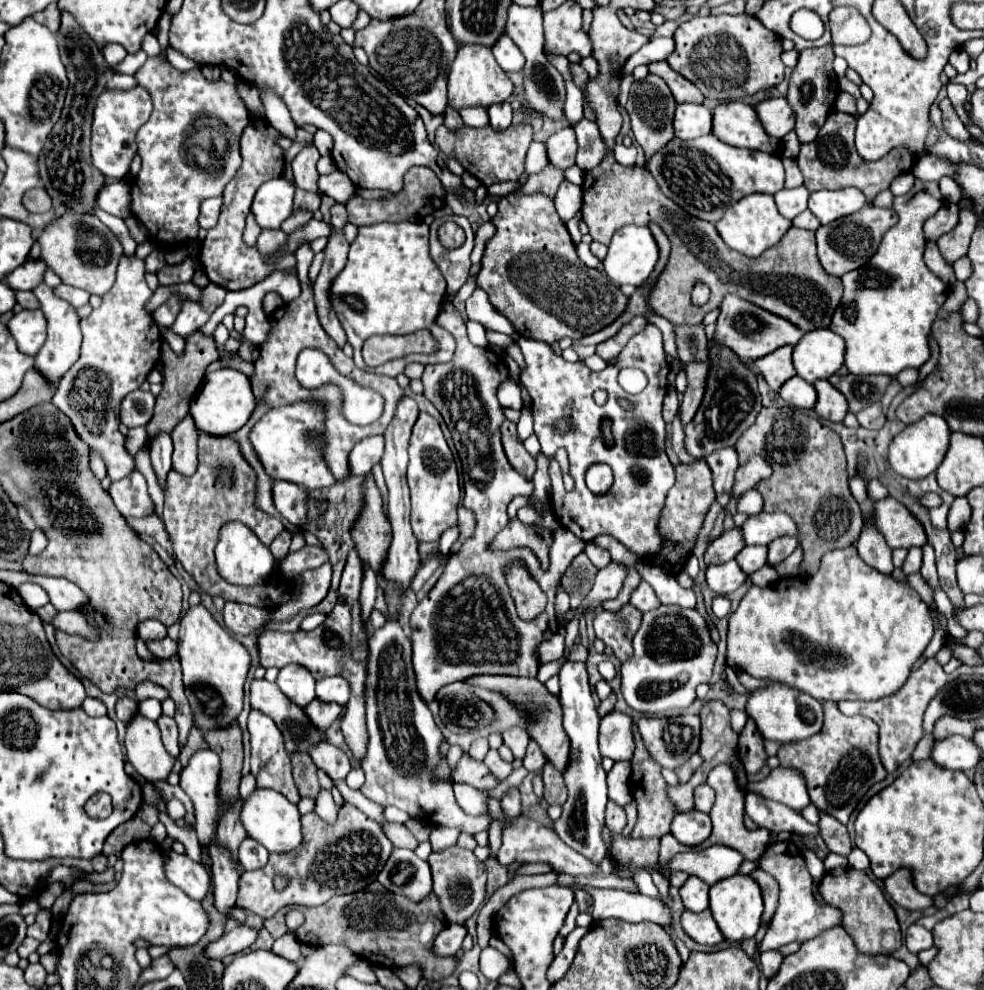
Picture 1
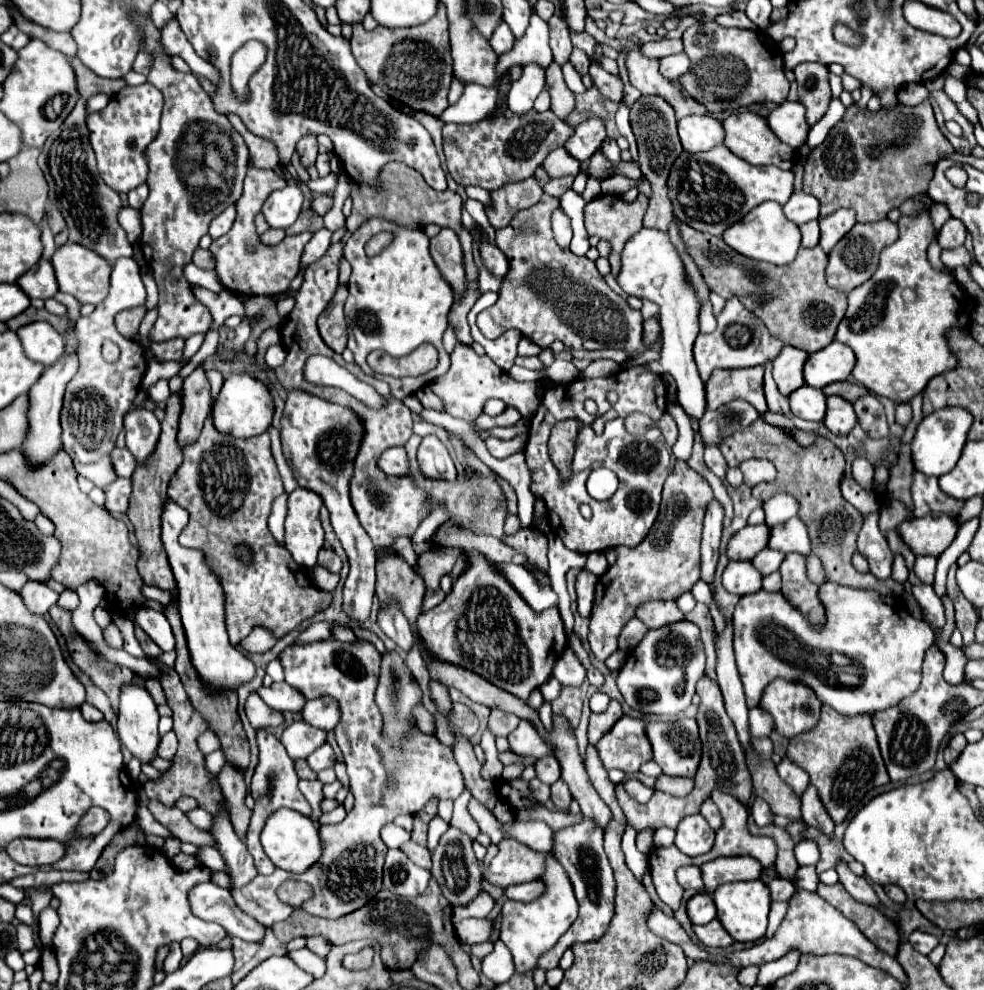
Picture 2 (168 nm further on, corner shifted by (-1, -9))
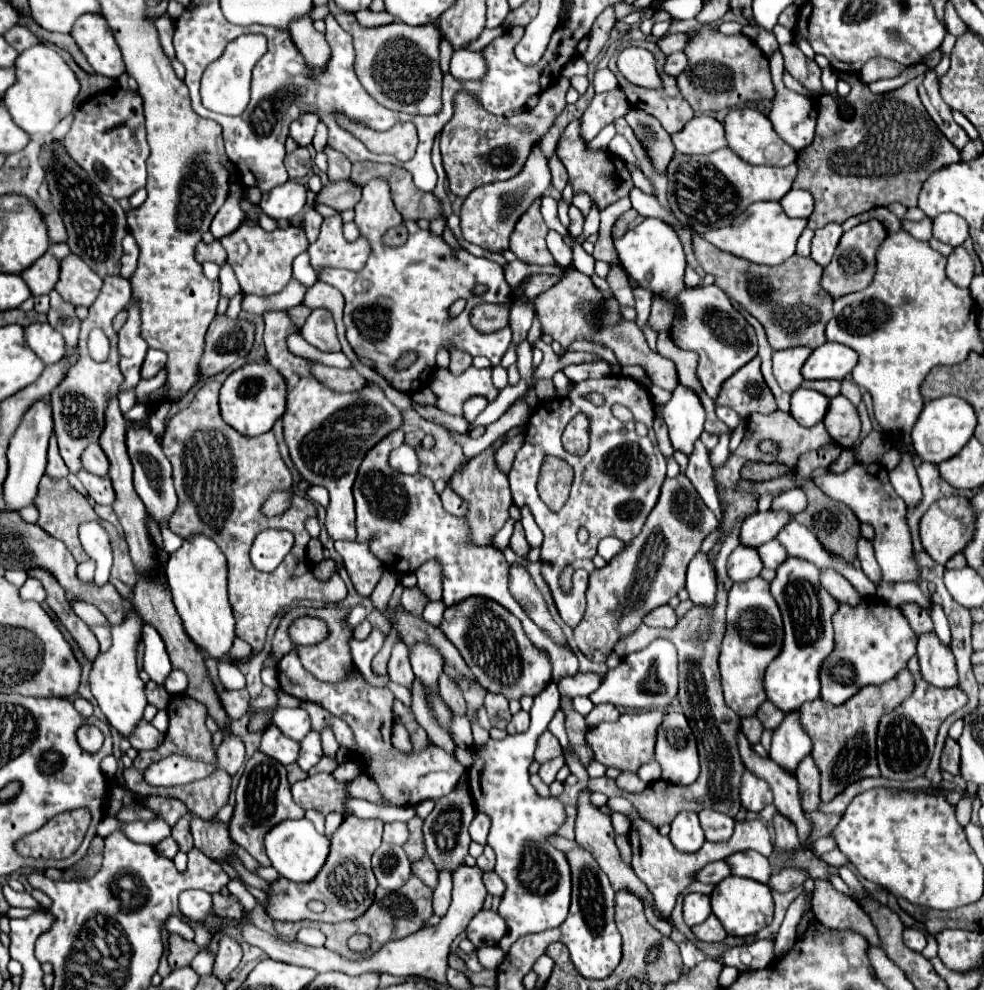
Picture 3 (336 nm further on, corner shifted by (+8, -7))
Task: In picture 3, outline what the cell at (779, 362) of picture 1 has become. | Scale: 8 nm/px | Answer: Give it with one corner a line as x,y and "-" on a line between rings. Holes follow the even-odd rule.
802,346
802,348
782,350
782,352
778,350
772,354
772,360
774,360
772,372
784,392
792,394
796,388
800,388
800,384
804,380
800,374
800,368
806,362
806,358
810,356
810,352
812,352
812,348

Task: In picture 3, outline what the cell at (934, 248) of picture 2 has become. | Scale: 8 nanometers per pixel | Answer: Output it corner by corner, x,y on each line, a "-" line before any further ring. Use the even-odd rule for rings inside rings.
924,218
920,222
902,220
902,226
904,226
906,232
910,232
918,240
930,240
932,238
932,220
930,218

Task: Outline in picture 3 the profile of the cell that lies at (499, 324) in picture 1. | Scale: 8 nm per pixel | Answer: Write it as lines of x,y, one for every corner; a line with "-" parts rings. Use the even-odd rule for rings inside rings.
370,180
362,188
362,198
354,206
354,214
354,222
360,230
360,236
366,238
372,248
366,265
360,272
324,268
319,274
319,280
332,284
344,294
344,326
352,350
358,356
372,360
374,370
384,376
396,390
406,394
418,392
424,382
428,384
430,374
436,366
436,352
452,342
454,346
466,350
472,356
486,356
492,366
498,366
512,340
510,326
492,334
478,334
476,328
470,324
468,314
480,302
510,302
512,290
504,280
502,266
486,258
476,258
466,250
452,252
440,236
434,236
430,230
420,230
414,220
406,220
406,244
396,248
384,246
382,234
388,228
402,224
402,216
392,204
390,188
384,180
-
366,208
372,210
366,214
-
478,284
486,286
484,294
474,294
474,288
-
456,298
466,298
468,306
458,318
450,320
448,306
-
408,350
418,352
418,362
402,372
396,372
392,364
398,360
400,354

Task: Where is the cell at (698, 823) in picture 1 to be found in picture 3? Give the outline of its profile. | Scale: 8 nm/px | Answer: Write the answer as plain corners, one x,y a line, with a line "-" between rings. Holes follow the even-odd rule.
680,812
670,824
670,842
680,852
698,852
704,844
704,834
698,822
698,814

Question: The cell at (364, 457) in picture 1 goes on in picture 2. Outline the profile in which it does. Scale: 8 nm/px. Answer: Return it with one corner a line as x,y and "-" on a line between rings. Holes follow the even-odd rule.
389,448
379,458
379,468
389,476
407,476
409,474
409,460
405,448

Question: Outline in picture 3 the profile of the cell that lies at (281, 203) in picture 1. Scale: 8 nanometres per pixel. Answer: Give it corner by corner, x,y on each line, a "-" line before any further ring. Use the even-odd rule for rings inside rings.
288,180
282,186
264,192
260,200
260,208
264,214
268,214
274,220
280,218
290,220
294,214
302,210
304,202
306,202
306,188
294,180

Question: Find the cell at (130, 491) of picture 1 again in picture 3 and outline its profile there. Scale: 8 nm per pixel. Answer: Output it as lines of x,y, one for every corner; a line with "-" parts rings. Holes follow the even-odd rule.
80,470
78,478
84,484
84,488
88,490
88,494
96,500
96,504
110,506
114,502
114,488
112,488
110,478
100,478
100,476
94,476
86,470

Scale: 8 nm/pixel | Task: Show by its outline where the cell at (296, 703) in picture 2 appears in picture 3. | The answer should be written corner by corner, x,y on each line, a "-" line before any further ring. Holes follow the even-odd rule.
220,662
218,670
220,670
220,682
224,684
226,690
232,690
232,688
244,688
244,686
246,686
244,676
240,674
240,670
234,670
232,664

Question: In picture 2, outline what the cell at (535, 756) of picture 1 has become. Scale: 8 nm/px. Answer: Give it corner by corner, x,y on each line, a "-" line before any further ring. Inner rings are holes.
541,758
537,760
535,768
537,768
537,778
545,784
553,784
561,778
561,766
555,758

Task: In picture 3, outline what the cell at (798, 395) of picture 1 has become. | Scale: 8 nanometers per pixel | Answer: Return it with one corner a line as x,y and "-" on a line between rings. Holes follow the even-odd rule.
798,388
792,392
790,414
802,426
814,426
814,424
822,422
826,410
828,410
828,398
824,394
818,394
818,392
806,390
806,388

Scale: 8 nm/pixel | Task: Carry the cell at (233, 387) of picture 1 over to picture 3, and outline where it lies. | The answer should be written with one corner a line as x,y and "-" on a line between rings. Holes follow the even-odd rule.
246,364
234,370
220,388
222,420
244,436
260,436
268,432
276,418
284,414
284,404
286,404
284,378
268,364

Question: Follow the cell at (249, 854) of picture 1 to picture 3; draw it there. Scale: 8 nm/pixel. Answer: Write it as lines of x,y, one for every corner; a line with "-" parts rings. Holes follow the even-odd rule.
260,750
246,762
244,774
236,788
236,810
230,820
230,838
254,856
260,866
270,866
270,860
264,852
264,834
278,822
288,818
302,818
304,810
292,800
290,784
286,780
286,768
280,762
274,762
268,754
264,756

